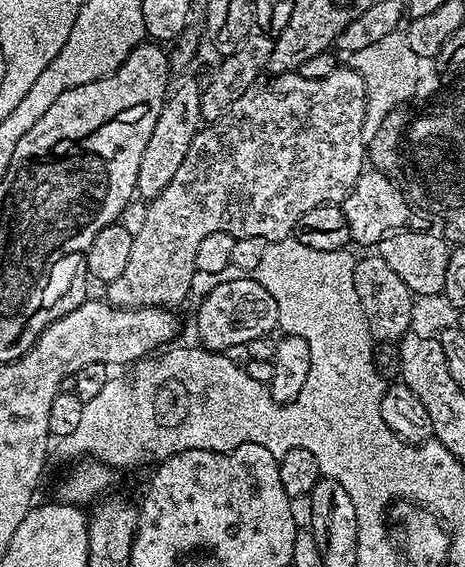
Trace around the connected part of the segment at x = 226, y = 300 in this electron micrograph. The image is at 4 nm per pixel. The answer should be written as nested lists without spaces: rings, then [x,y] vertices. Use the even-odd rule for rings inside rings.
[[[245,275],[237,281],[217,284],[210,293],[200,297],[197,308],[197,336],[200,347],[218,354],[228,353],[228,348],[240,349],[255,338],[263,338],[278,327],[275,298],[263,290],[255,278]]]

